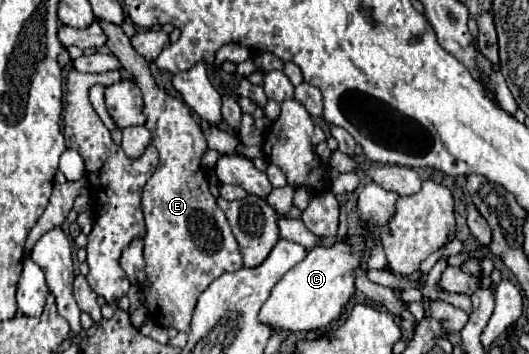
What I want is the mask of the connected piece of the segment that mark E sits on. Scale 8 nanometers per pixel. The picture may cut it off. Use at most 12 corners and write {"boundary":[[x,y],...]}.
{"boundary":[[118,24],[106,46],[142,90],[160,164],[142,190],[148,318],[190,332],[240,270],[200,170],[202,126]]}

